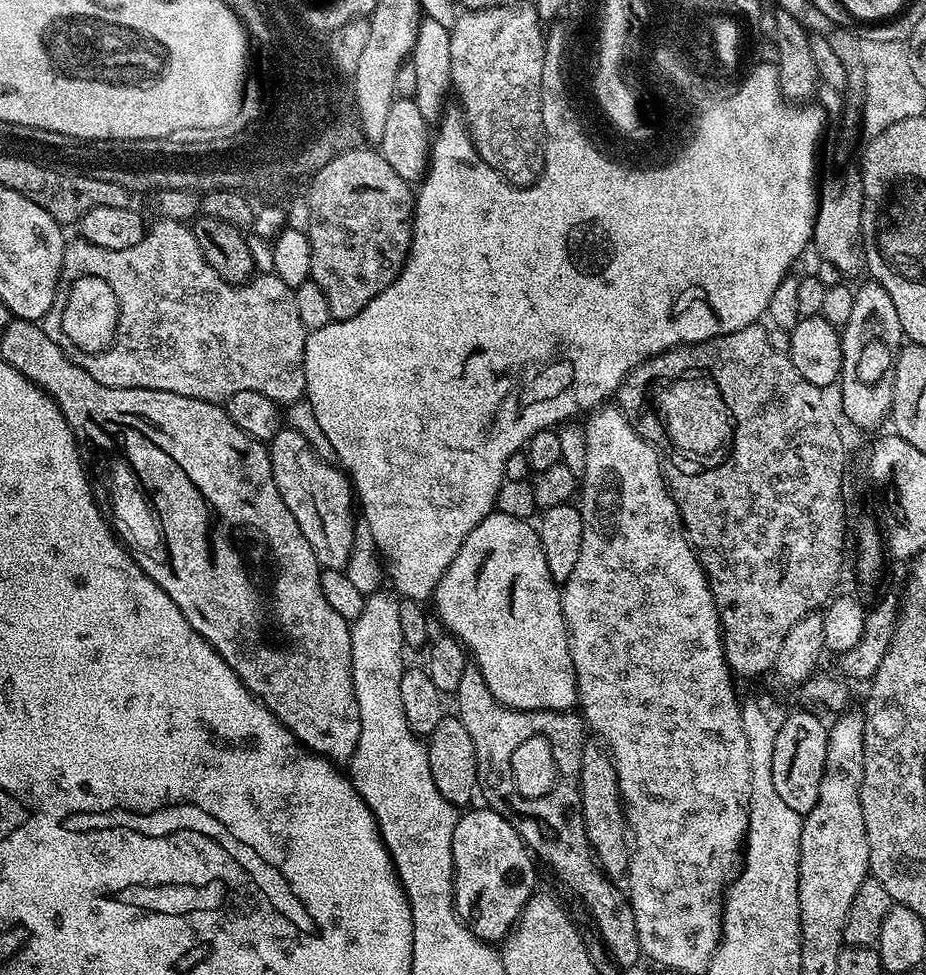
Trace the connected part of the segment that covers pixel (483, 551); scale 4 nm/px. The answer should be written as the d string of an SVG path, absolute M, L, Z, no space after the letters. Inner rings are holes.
M493 510L485 520L478 522L478 526L474 526L474 530L470 530L466 542L462 542L462 550L458 550L458 554L454 558L454 562L450 562L446 574L442 574L434 593L435 600L436 612L440 615L441 622L448 627L445 629L464 645L471 663L482 674L490 694L494 694L494 698L498 698L498 702L502 702L507 708L517 708L523 712L567 712L577 707L576 675L572 665L572 651L568 645L568 627L562 614L560 588L550 574L550 566L546 566L546 554L542 554L539 531L529 521L510 518L510 514L502 514Z

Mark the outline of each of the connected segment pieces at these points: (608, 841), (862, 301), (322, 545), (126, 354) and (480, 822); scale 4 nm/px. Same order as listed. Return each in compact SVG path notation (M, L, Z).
M593 741L585 743L580 763L580 805L583 808L583 826L588 844L601 871L609 879L618 880L618 877L621 879L627 873L630 851L623 800L618 790L617 772L614 770L611 756L599 741Z
M874 279L867 283L868 288L855 289L854 314L840 333L842 370L838 389L845 418L860 428L876 428L883 420L885 423L892 410L892 374L905 334L890 294L880 291L880 283Z
M289 426L281 428L267 449L278 494L282 494L282 502L294 514L294 522L302 526L302 534L306 534L306 542L310 542L318 562L324 568L344 570L354 546L358 521L356 516L352 517L354 488L349 477L335 463L320 458L310 442Z
M160 218L156 225L149 227L144 233L142 242L130 246L126 250L106 250L102 246L94 246L90 241L76 238L64 249L64 261L60 271L60 281L56 287L56 297L50 310L42 321L42 327L60 347L69 360L73 360L90 378L102 382L102 386L115 388L149 388L150 390L166 390L174 394L182 394L199 400L226 402L238 390L258 390L258 394L266 394L274 403L289 406L296 400L305 399L306 370L304 369L304 337L306 329L302 318L298 315L298 302L292 287L282 282L282 278L267 274L253 275L251 280L243 284L229 284L222 279L218 270L206 262L202 250L198 250L198 242L194 238L191 227L179 220Z
M479 807L468 810L473 810L473 812L465 811L461 815L460 821L454 826L452 890L456 897L456 912L461 920L472 929L472 933L479 940L500 942L516 927L516 922L520 919L526 902L532 897L532 893L537 891L536 868L532 865L532 860L534 861L533 853L529 852L527 844L517 834L516 827L492 808Z

